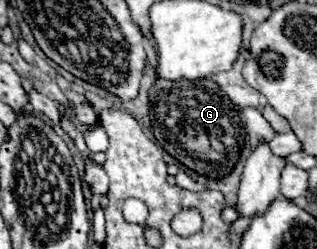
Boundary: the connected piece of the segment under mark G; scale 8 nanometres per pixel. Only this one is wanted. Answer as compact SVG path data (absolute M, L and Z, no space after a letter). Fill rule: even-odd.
M156 75L148 91L148 103L152 133L176 161L212 179L224 179L232 173L246 145L246 129L236 105L222 95L212 79L164 81Z

